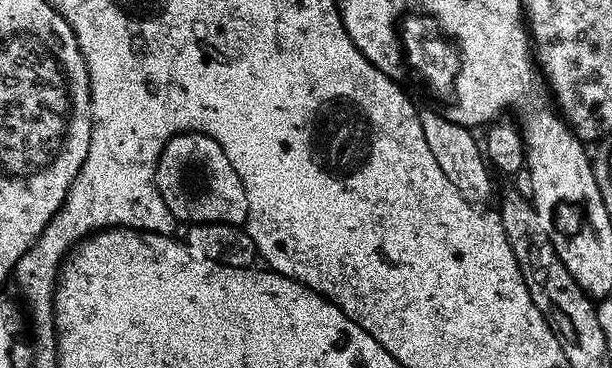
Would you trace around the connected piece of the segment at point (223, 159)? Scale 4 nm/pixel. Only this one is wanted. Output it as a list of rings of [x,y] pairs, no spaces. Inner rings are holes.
[[[177,134],[165,145],[157,165],[157,187],[159,196],[163,196],[163,204],[167,204],[171,216],[178,223],[221,222],[223,225],[241,226],[247,216],[247,192],[243,180],[239,180],[239,172],[235,172],[227,152],[223,152],[220,144],[206,134]]]

